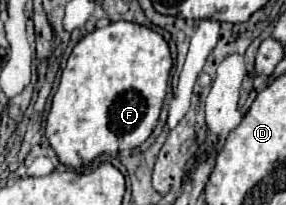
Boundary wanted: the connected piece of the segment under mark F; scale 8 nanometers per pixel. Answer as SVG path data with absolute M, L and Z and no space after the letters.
M121 20L87 34L75 46L67 60L59 88L53 96L51 112L47 116L45 136L55 150L59 162L71 168L83 168L91 166L103 154L115 156L121 150L133 150L141 146L157 126L159 112L167 94L171 66L173 60L167 42L157 32L145 26Z

